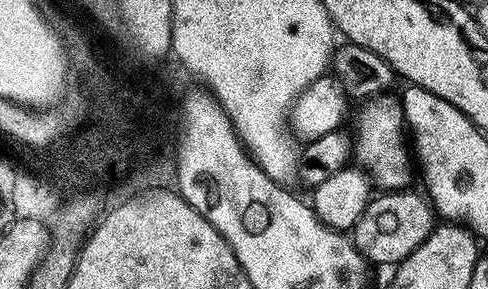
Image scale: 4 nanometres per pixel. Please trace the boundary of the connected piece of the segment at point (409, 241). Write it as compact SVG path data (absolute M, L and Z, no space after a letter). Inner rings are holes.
M399 190L383 191L375 195L362 217L354 223L352 239L355 247L363 258L371 265L390 264L397 266L401 260L408 258L428 234L436 227L436 213L429 196L421 191Z

